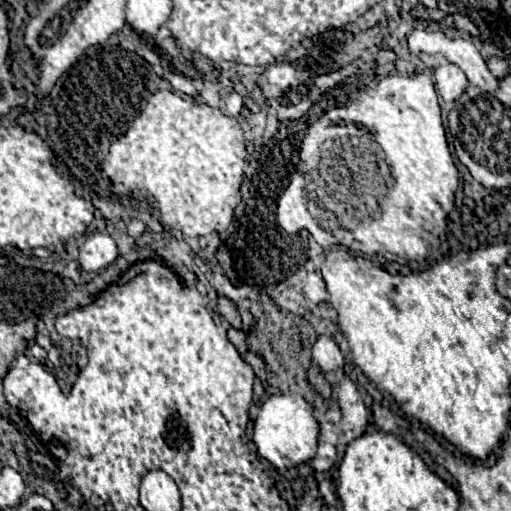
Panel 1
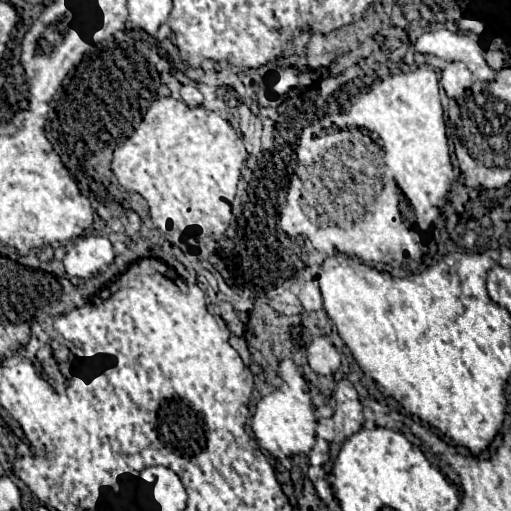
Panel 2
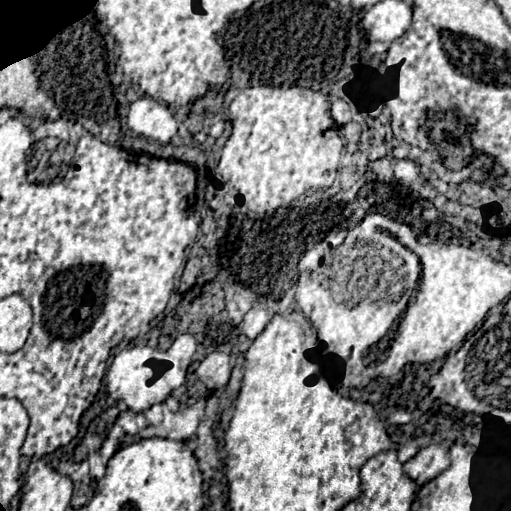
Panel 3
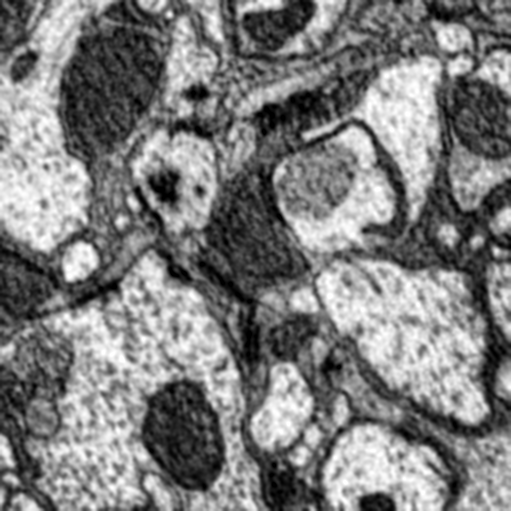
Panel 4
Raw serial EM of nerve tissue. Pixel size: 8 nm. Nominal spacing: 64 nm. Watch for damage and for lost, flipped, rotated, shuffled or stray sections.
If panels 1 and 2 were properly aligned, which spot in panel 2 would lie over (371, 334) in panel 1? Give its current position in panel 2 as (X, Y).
(367, 338)

